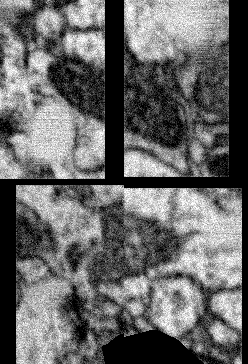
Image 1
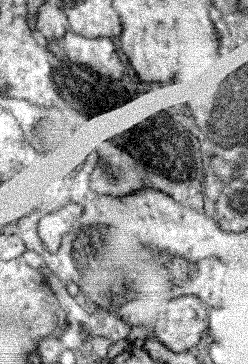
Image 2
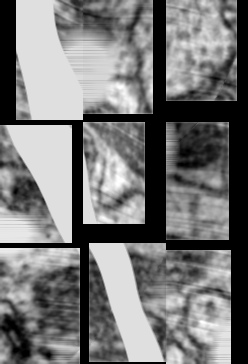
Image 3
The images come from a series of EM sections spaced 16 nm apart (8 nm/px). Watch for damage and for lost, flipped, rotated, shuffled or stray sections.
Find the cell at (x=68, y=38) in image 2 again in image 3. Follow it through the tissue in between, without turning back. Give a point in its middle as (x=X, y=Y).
(x=120, y=95)

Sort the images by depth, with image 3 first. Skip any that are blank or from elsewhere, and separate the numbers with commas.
3, 1, 2

